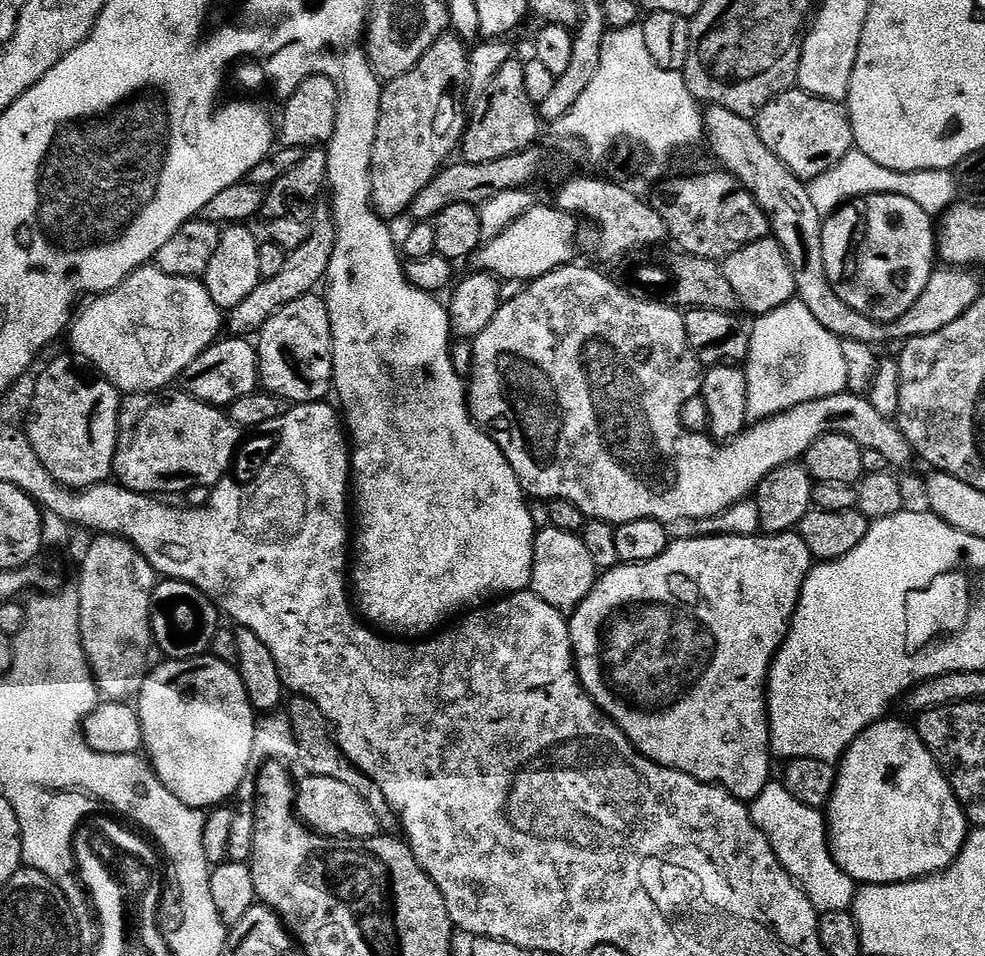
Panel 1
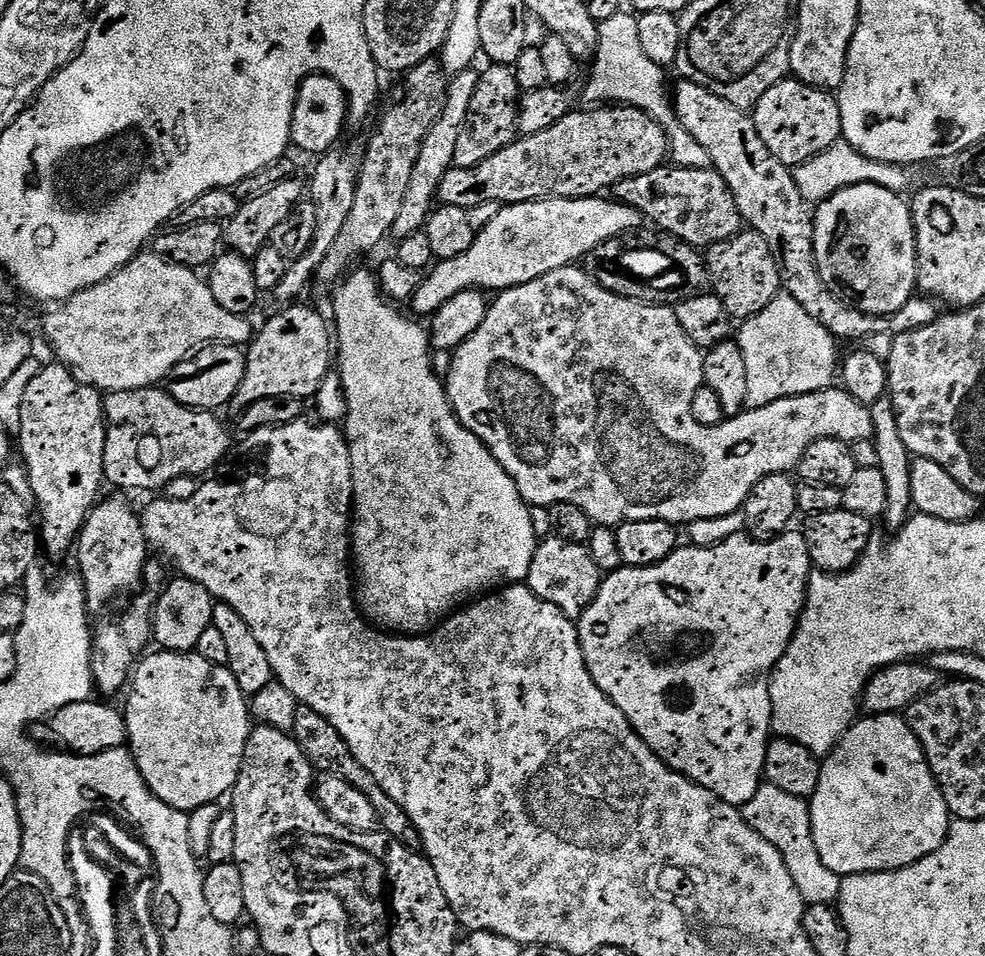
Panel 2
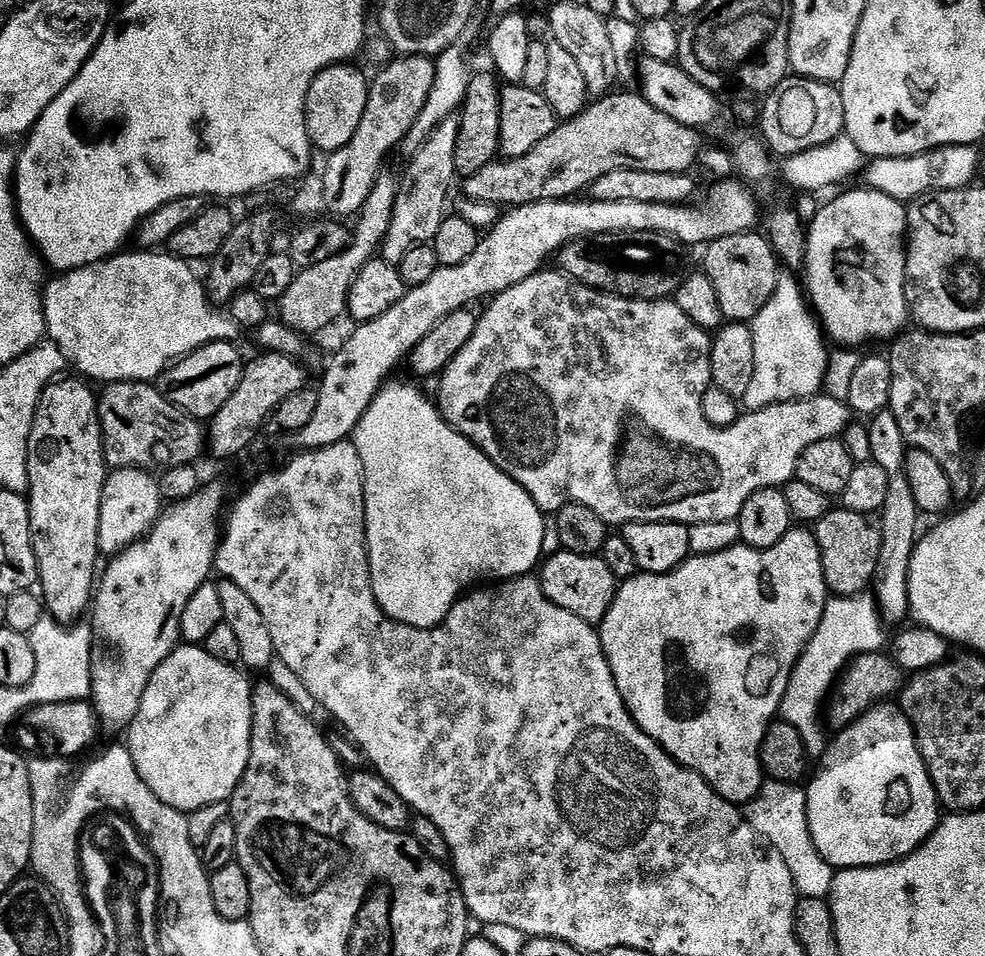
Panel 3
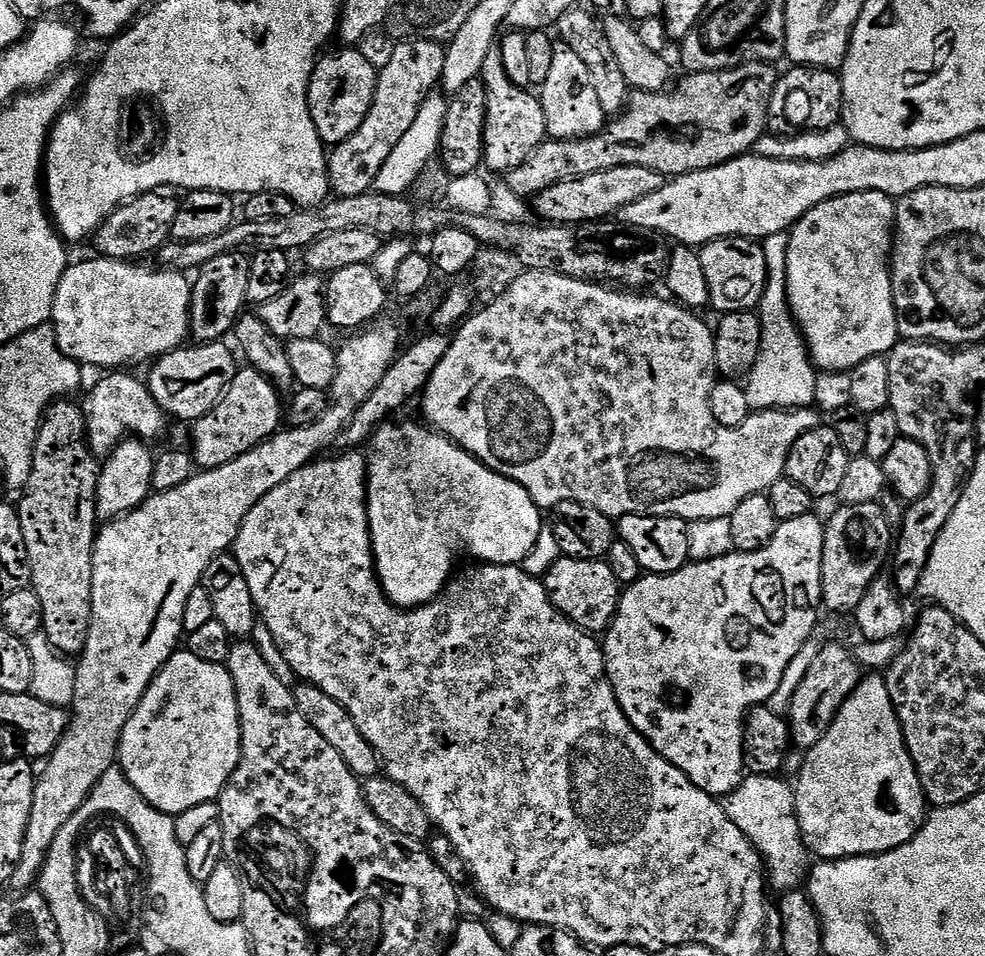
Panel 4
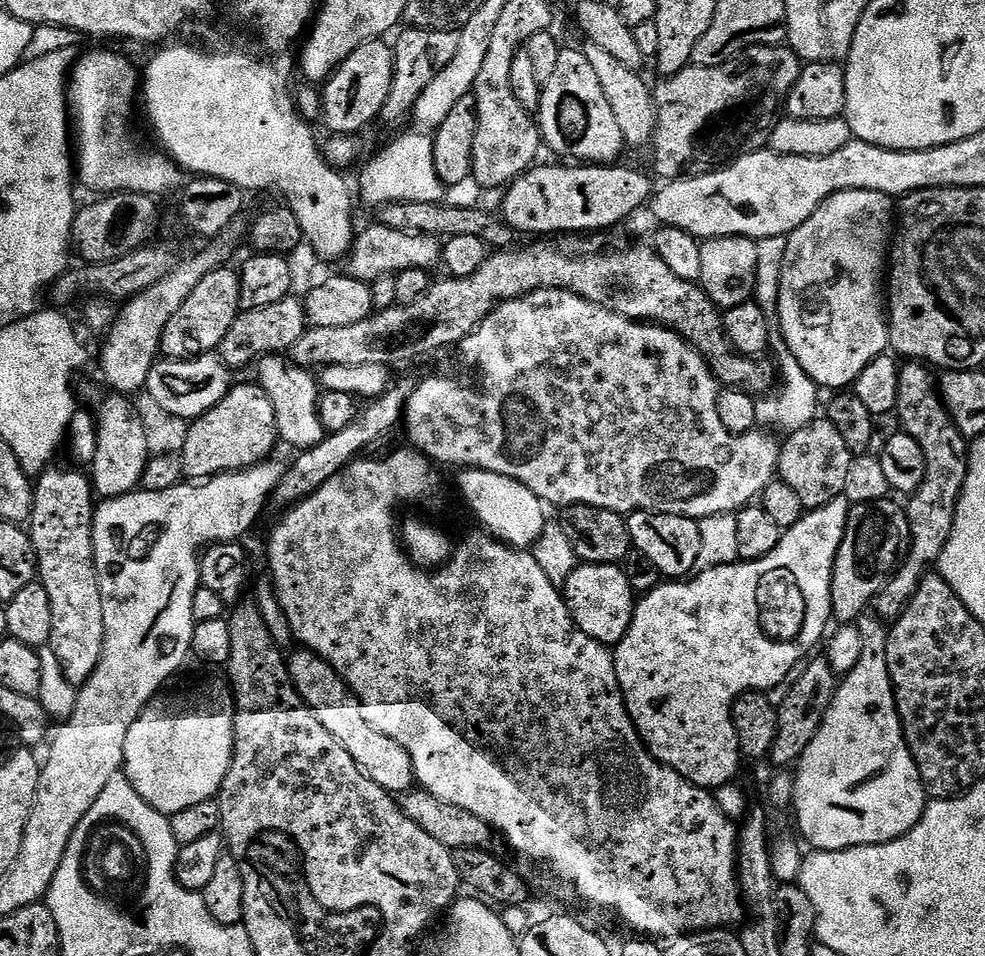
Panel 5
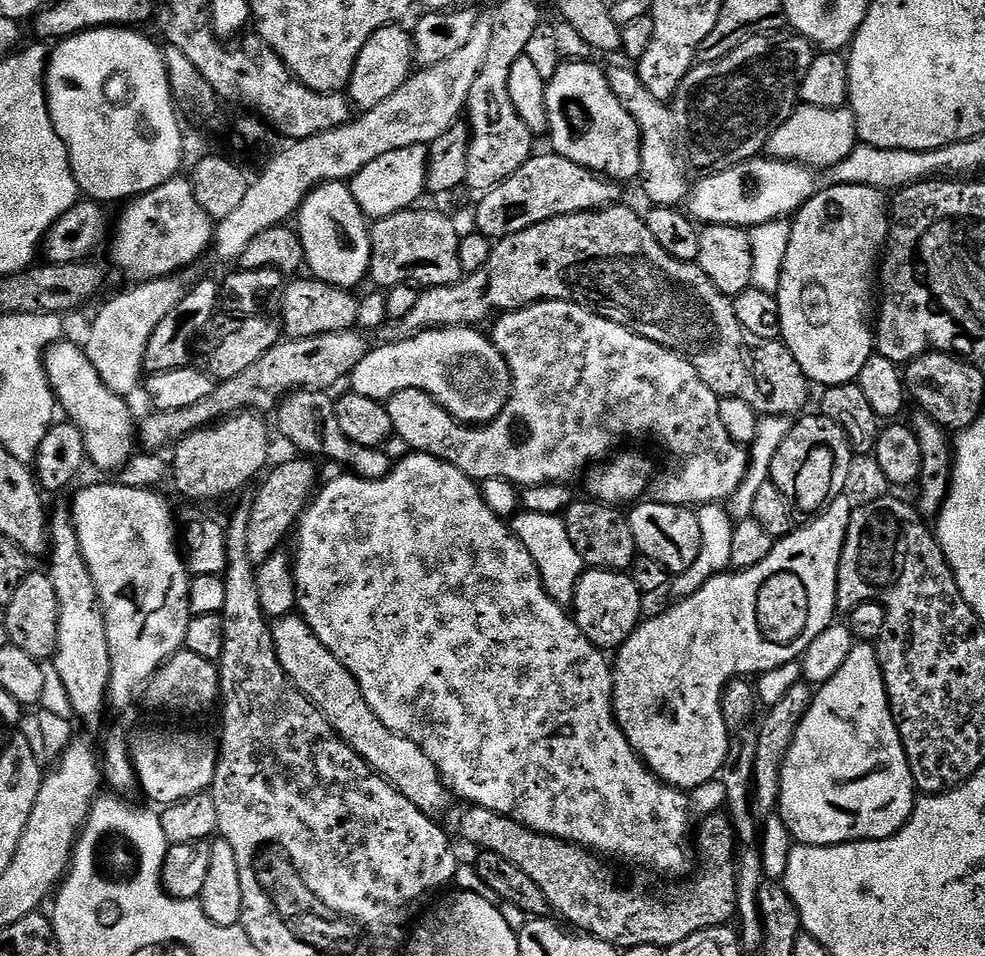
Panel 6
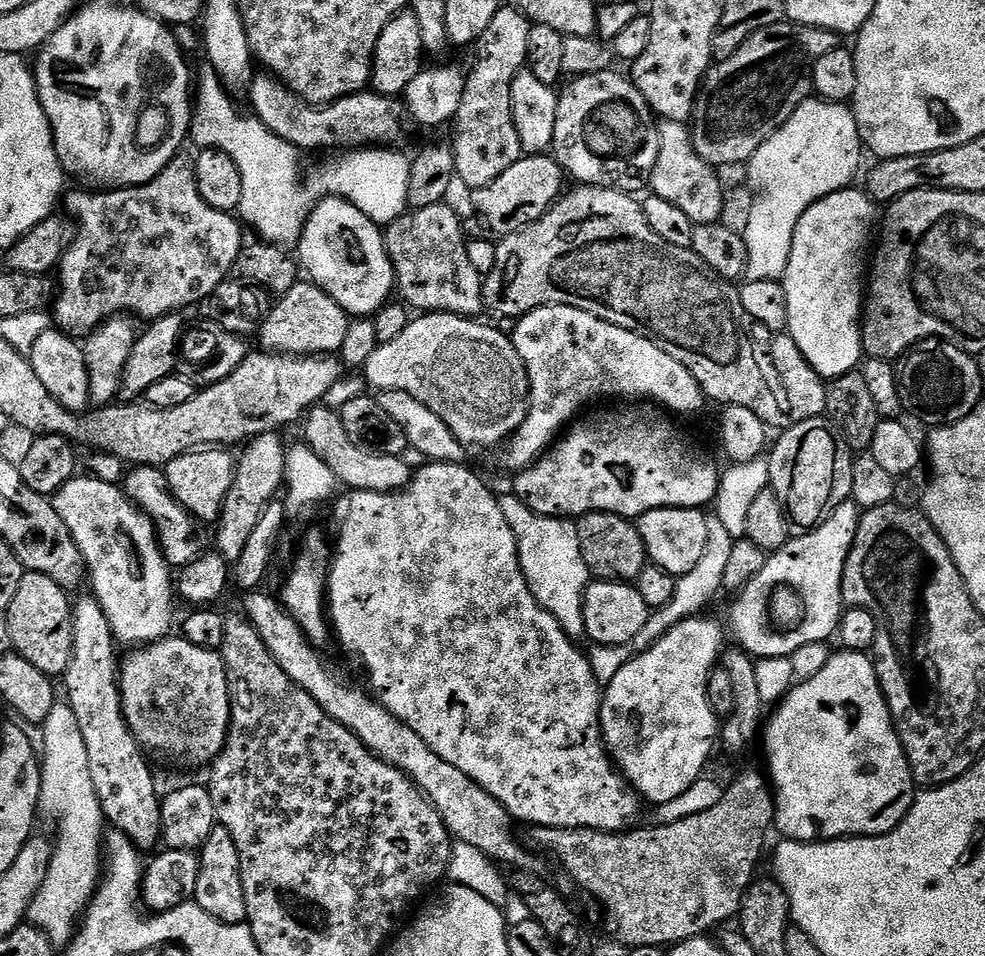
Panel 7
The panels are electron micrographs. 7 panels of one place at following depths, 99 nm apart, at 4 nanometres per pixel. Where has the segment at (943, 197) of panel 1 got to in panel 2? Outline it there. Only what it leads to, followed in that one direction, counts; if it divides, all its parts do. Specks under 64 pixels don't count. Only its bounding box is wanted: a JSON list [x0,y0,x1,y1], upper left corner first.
[794,142,908,206]

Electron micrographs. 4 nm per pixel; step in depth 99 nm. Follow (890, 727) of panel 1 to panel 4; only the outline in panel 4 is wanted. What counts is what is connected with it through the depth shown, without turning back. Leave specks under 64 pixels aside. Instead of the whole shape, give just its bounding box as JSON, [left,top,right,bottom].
[795,674,930,861]

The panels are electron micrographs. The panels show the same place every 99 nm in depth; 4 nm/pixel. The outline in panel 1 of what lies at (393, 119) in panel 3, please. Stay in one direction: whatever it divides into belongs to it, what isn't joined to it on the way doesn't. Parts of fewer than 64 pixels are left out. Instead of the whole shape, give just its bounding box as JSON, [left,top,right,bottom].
[226,207,336,337]

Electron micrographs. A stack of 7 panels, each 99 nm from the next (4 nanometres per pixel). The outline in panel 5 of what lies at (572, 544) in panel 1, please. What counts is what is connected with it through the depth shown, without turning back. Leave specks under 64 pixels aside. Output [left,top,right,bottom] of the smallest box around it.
[562,563,637,646]

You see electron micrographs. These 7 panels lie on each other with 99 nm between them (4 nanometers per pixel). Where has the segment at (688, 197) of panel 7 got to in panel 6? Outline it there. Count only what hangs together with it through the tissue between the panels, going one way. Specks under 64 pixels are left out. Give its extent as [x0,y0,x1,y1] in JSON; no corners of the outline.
[607,67,690,208]

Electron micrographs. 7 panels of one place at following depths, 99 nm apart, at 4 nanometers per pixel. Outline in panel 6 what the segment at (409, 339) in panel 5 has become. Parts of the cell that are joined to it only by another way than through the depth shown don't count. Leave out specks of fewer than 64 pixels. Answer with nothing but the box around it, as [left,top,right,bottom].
[138,203,768,450]

